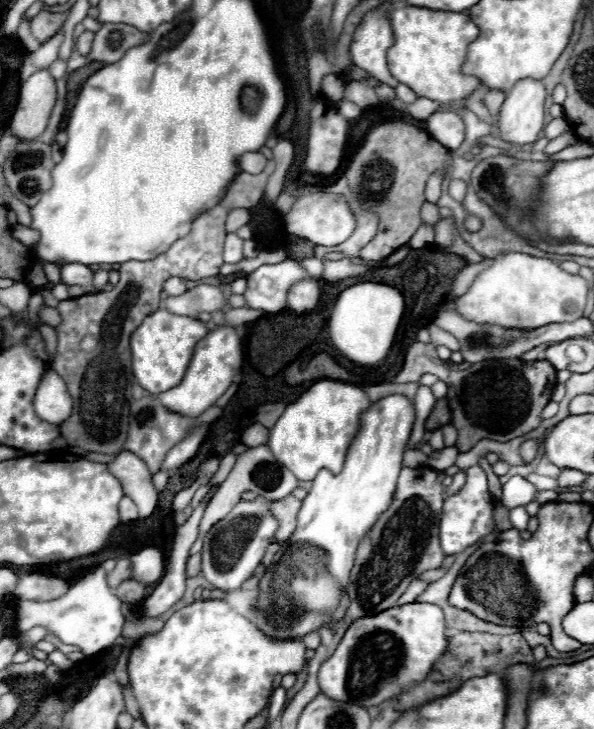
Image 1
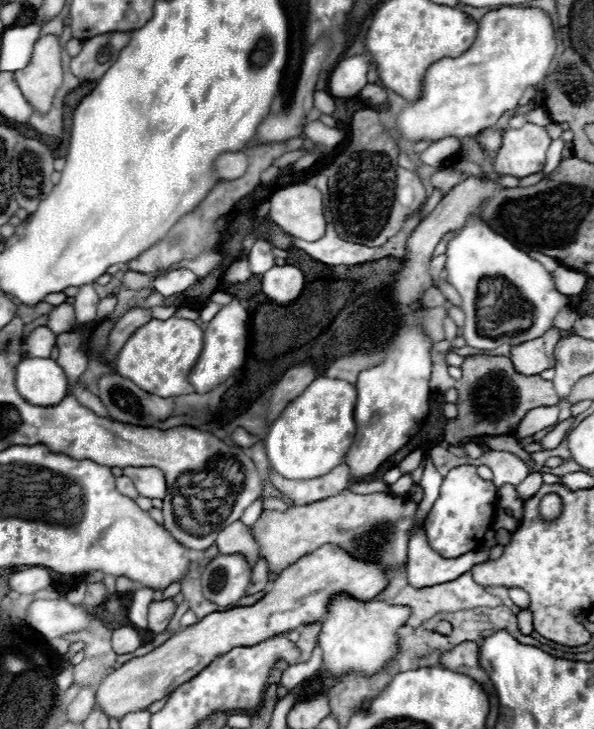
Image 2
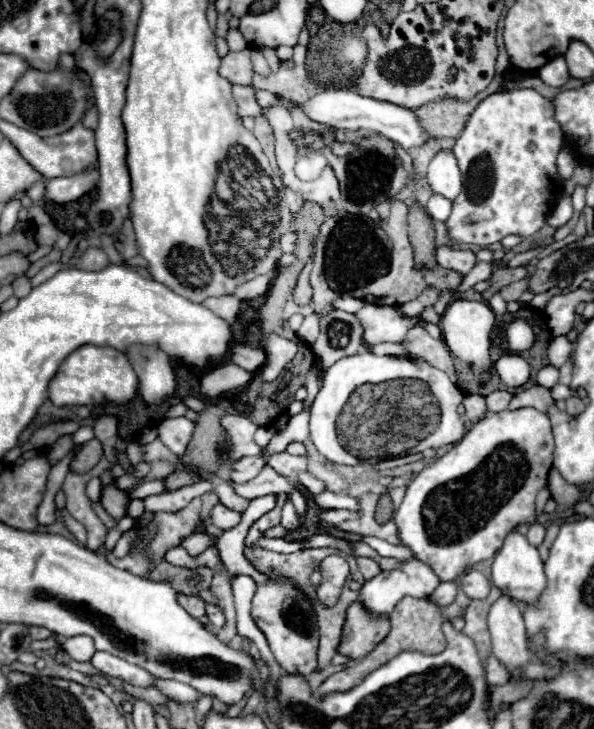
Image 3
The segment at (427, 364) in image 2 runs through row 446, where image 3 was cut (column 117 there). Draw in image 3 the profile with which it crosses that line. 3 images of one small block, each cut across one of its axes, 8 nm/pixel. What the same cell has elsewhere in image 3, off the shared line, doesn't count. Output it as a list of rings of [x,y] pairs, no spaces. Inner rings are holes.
[[[80,346],[58,366],[58,372],[48,384],[48,398],[54,406],[82,406],[100,402],[128,402],[134,398],[138,378],[126,360],[126,354],[110,346]]]

